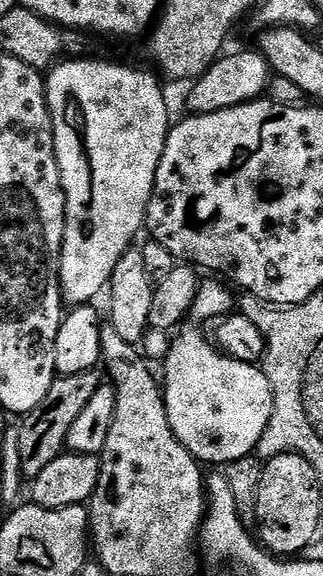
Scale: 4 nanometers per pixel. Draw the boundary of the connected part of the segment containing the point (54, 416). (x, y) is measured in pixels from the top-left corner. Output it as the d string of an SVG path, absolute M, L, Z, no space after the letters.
M97 370L79 372L75 376L58 376L53 379L51 392L43 396L39 408L20 419L21 426L17 430L19 444L19 464L22 479L32 480L51 464L66 449L67 432L71 432L71 424L75 424L75 416L87 408L87 400L95 396L95 392L103 385L103 378Z

